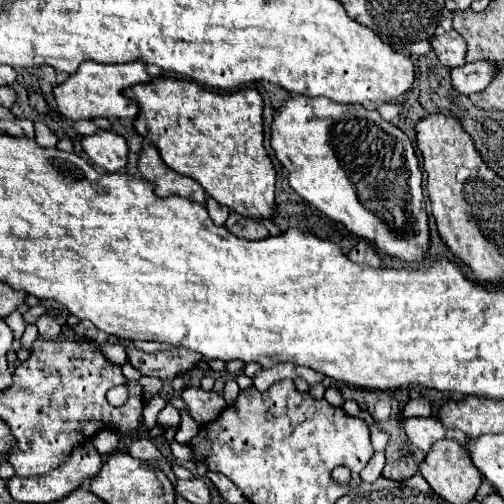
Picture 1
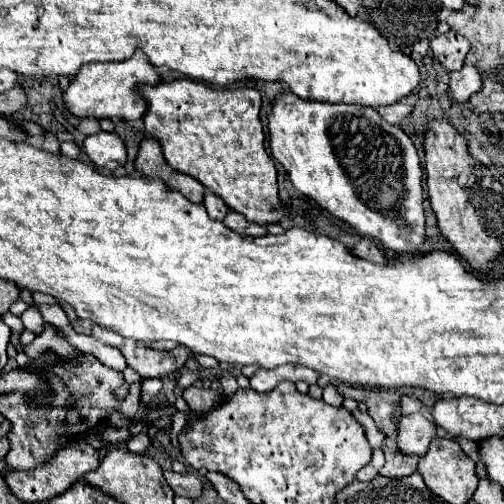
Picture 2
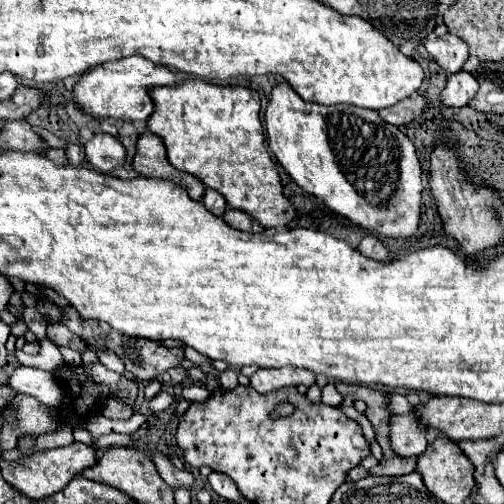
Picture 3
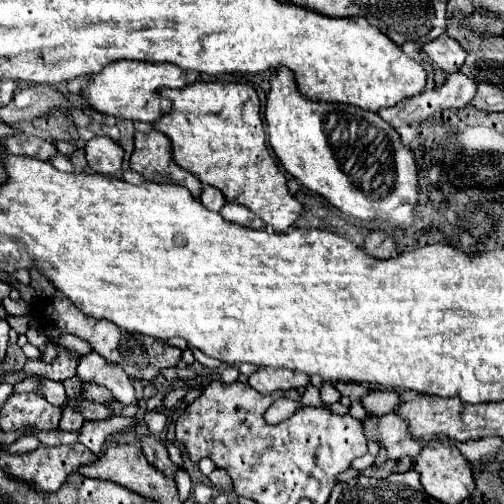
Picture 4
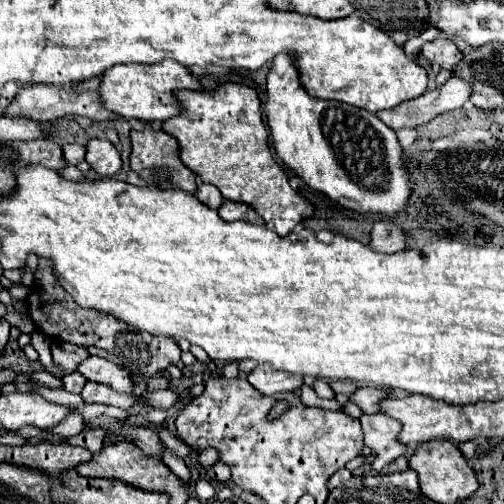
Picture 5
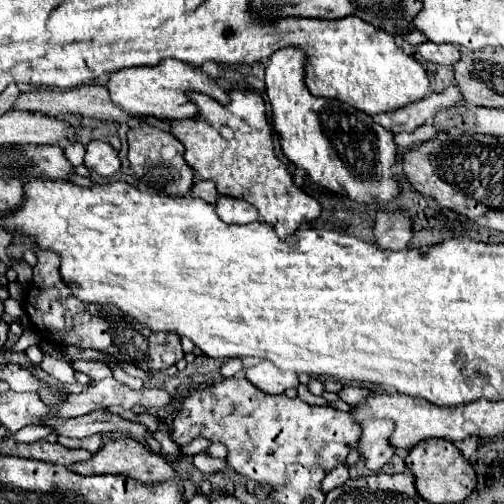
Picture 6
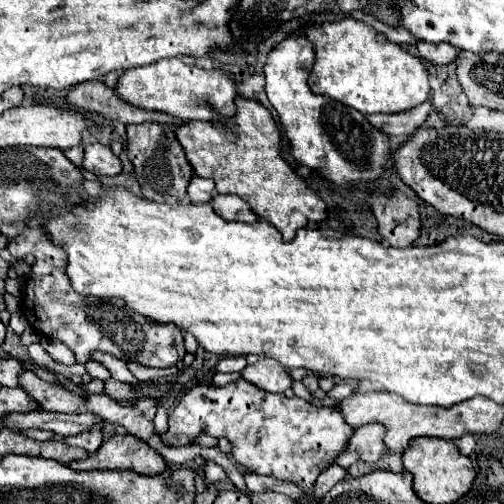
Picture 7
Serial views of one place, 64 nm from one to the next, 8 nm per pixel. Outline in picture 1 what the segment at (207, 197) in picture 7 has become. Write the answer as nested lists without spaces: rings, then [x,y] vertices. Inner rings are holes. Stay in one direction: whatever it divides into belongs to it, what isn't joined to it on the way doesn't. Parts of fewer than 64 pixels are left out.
[[[208,198],[208,200],[206,200],[206,208],[208,208],[210,218],[212,218],[216,224],[224,226],[224,222],[226,222],[226,220],[228,220],[228,216],[230,216],[230,210],[228,210],[226,206],[218,204],[214,198]]]

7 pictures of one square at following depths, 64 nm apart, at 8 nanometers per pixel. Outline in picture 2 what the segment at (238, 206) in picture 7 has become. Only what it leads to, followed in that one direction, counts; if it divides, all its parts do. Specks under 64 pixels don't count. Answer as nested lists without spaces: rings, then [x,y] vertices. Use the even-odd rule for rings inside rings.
[[[234,210],[228,212],[228,216],[224,218],[224,224],[226,224],[230,230],[238,232],[240,236],[256,238],[256,236],[266,236],[266,234],[268,234],[268,232],[266,232],[266,226],[260,226],[260,224],[248,222],[242,214],[238,214],[238,212],[234,212]]]

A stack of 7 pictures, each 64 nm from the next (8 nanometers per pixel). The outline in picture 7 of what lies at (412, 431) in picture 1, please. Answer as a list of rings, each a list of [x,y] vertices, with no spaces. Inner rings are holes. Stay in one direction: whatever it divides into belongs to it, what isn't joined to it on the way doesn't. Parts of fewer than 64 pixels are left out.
[[[366,424],[366,426],[356,428],[346,452],[336,462],[342,468],[348,468],[356,460],[362,460],[368,466],[376,468],[376,464],[386,454],[388,454],[388,448],[384,448],[384,426],[382,424]]]

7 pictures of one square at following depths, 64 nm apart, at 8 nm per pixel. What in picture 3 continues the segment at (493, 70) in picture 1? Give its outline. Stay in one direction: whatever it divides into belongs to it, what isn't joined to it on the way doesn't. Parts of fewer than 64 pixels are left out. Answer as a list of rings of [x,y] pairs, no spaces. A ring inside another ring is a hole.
[[[456,72],[448,76],[448,84],[442,90],[442,104],[446,106],[466,106],[468,100],[478,92],[478,80],[470,72]]]

